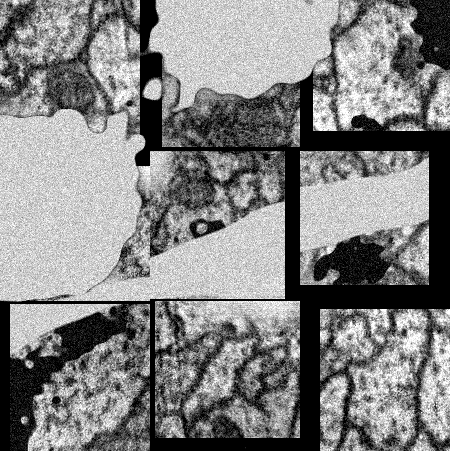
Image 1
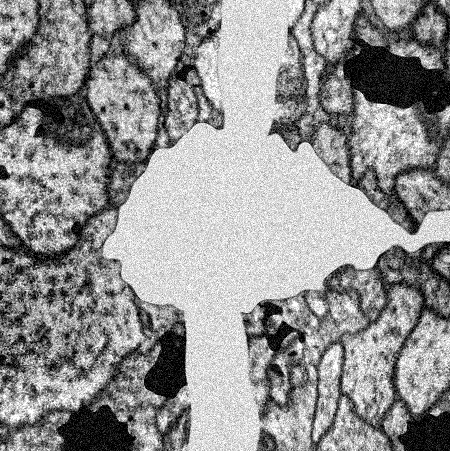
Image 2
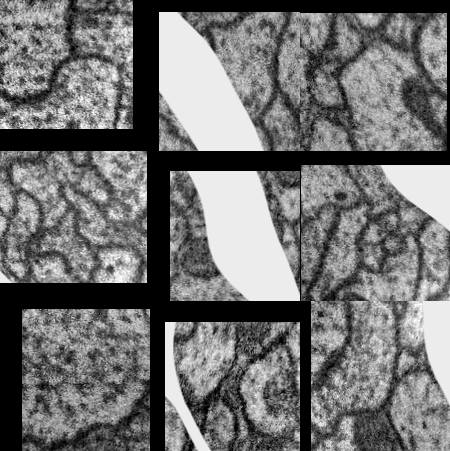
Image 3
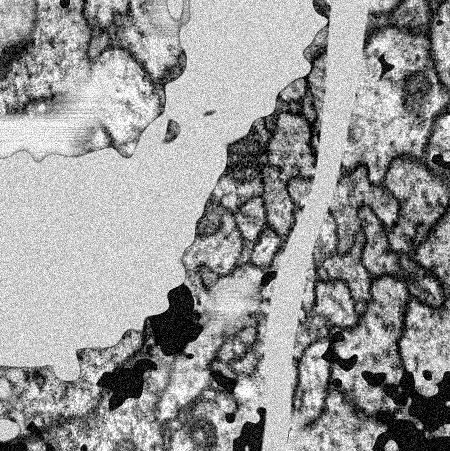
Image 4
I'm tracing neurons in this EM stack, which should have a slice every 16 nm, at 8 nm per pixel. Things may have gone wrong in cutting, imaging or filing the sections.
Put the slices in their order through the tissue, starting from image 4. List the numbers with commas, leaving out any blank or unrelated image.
4, 1, 3, 2

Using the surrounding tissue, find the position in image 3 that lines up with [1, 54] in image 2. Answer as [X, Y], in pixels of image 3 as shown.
[316, 364]

